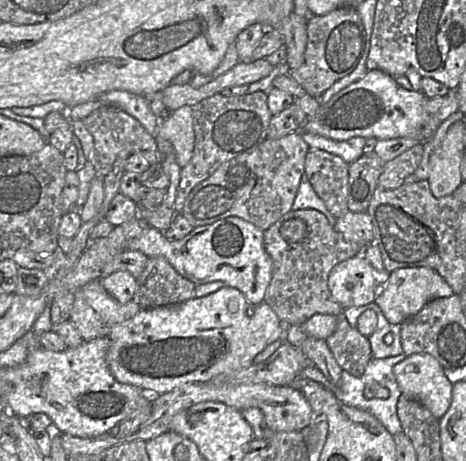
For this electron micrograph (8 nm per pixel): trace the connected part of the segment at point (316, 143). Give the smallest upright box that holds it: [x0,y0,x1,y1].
[298,131,366,163]

